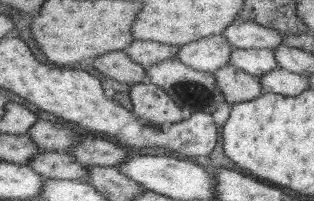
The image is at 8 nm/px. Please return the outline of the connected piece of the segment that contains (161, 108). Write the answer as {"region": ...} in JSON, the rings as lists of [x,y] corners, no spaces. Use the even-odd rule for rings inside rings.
{"region":[[[153,82],[131,85],[129,95],[133,110],[155,125],[183,121],[183,110],[174,101],[174,97]]]}

